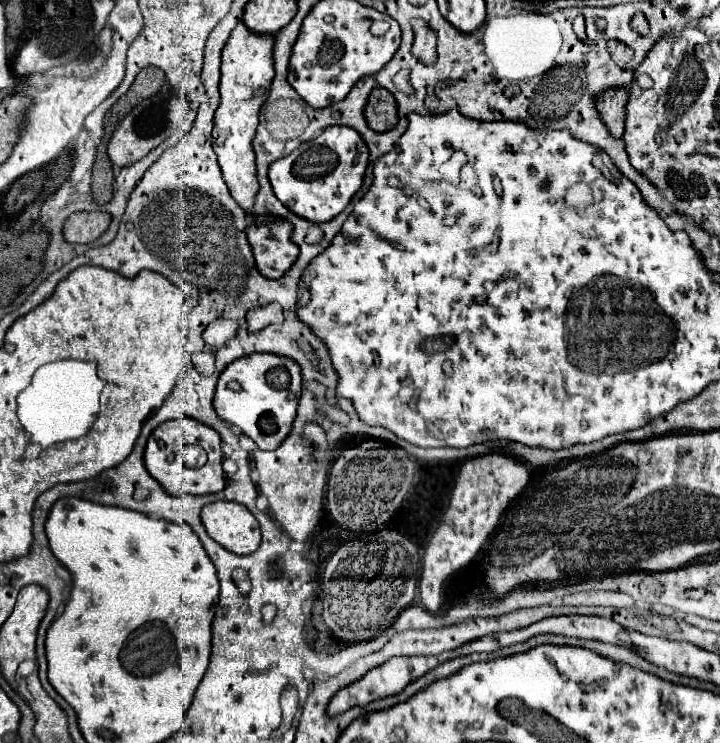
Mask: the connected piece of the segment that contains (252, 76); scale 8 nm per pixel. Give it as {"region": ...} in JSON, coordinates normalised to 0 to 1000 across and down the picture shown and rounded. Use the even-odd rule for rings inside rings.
{"region":[[[332,30],[321,43],[315,59],[310,62],[310,73],[307,73],[307,110],[304,110],[307,137],[299,151],[296,202],[304,213],[304,223],[321,264],[340,285],[351,283],[354,264],[360,258],[354,205],[349,188],[360,167],[360,148],[371,135],[376,108],[382,102],[376,65],[379,65],[379,48],[351,46],[340,38],[340,32]]]}

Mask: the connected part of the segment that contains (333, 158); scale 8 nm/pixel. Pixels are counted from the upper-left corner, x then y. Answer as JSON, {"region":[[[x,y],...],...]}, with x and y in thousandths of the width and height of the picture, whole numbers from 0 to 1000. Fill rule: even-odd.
{"region":[[[454,170],[446,183],[421,191],[401,210],[374,226],[374,245],[382,264],[413,291],[432,299],[457,299],[482,280],[490,261],[504,250],[513,221],[513,199],[501,180],[485,170]]]}

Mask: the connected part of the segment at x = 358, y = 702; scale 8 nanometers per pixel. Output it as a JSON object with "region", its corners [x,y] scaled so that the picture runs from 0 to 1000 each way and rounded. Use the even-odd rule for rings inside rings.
{"region":[[[549,883],[549,886],[540,886],[535,894],[513,902],[504,913],[499,913],[496,918],[474,926],[457,945],[454,950],[454,964],[468,964],[468,961],[476,961],[479,956],[490,953],[490,950],[507,950],[518,942],[526,942],[526,939],[535,939],[535,937],[543,937],[543,934],[551,934],[557,931],[571,915],[593,907],[599,899],[610,896],[610,888],[585,888],[585,883]]]}

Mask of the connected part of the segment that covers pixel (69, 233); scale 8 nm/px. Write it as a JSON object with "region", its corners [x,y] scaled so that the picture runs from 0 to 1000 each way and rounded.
{"region":[[[104,285],[88,301],[90,326],[124,328],[135,323],[151,304],[154,291],[149,285]]]}

